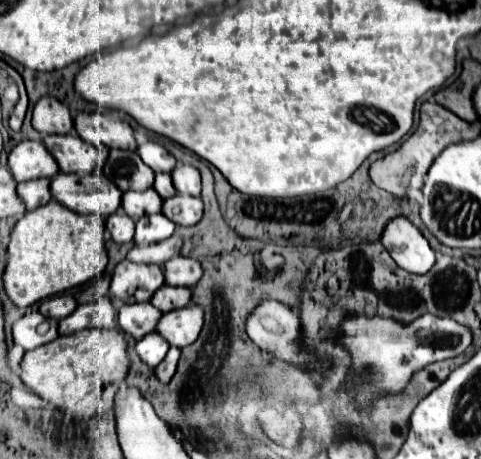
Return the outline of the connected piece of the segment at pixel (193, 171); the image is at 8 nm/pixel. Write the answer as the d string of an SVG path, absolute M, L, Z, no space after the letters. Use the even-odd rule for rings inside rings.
M178 163L172 171L172 181L178 193L200 197L200 171L196 167Z

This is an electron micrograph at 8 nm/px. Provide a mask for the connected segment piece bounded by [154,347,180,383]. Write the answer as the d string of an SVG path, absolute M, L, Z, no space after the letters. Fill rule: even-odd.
M170 347L168 355L164 357L164 363L160 363L160 365L154 369L154 371L156 371L156 377L158 377L162 383L168 383L168 379L174 375L178 359L180 359L180 349Z

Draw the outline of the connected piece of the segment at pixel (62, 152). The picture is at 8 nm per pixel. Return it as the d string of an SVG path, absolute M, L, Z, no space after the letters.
M48 135L44 139L48 151L52 151L54 159L60 165L62 173L78 173L88 175L96 167L102 167L108 159L106 151L98 151L90 143L82 141L80 135Z

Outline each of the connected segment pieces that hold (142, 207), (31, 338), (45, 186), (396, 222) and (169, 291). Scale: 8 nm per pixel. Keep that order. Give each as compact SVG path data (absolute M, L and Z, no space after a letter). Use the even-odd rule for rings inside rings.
M126 191L122 197L122 209L136 221L144 215L152 215L152 213L160 213L162 211L162 197L154 191Z
M32 311L32 313L26 313L22 319L18 319L12 327L12 337L14 337L14 343L24 347L26 351L28 349L36 349L40 347L42 343L48 343L52 339L58 337L58 321L56 319L50 319L50 317L44 317L40 311ZM48 321L48 331L40 333L38 327L42 323Z
M32 179L32 181L24 181L18 185L20 189L20 197L24 199L28 209L38 209L42 205L46 205L52 195L50 195L50 179Z
M394 217L384 225L382 245L392 259L408 273L424 275L436 263L436 255L426 237L406 217Z
M164 285L164 287L160 287L160 291L156 291L156 295L150 301L162 313L168 313L168 311L174 311L174 309L188 305L190 297L192 297L192 289L188 289L188 287Z

